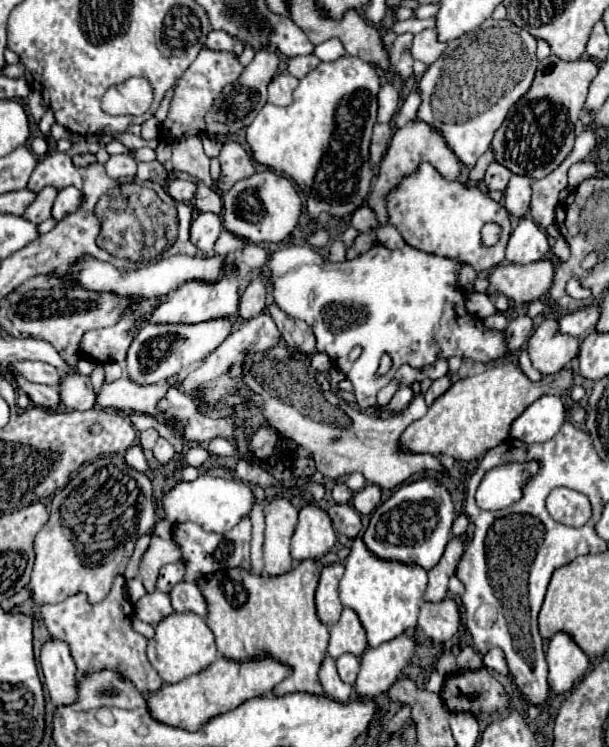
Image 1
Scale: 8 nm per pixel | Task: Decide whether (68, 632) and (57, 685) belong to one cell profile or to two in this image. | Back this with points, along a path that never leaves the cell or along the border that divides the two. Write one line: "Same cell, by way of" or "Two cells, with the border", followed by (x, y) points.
Two cells, with the border (51, 639), (62, 640), (62, 642), (65, 642), (69, 646), (72, 658), (74, 659), (74, 662), (77, 666), (77, 673), (80, 675), (80, 677)

